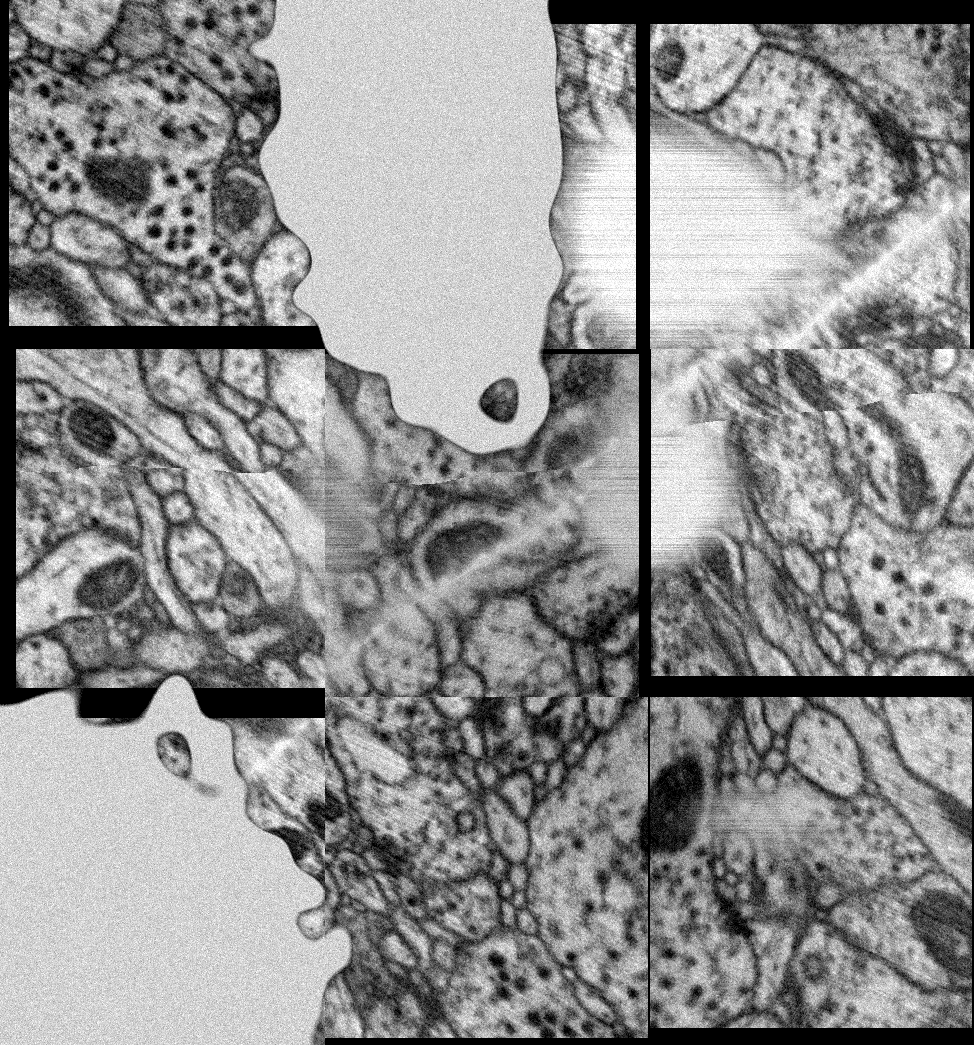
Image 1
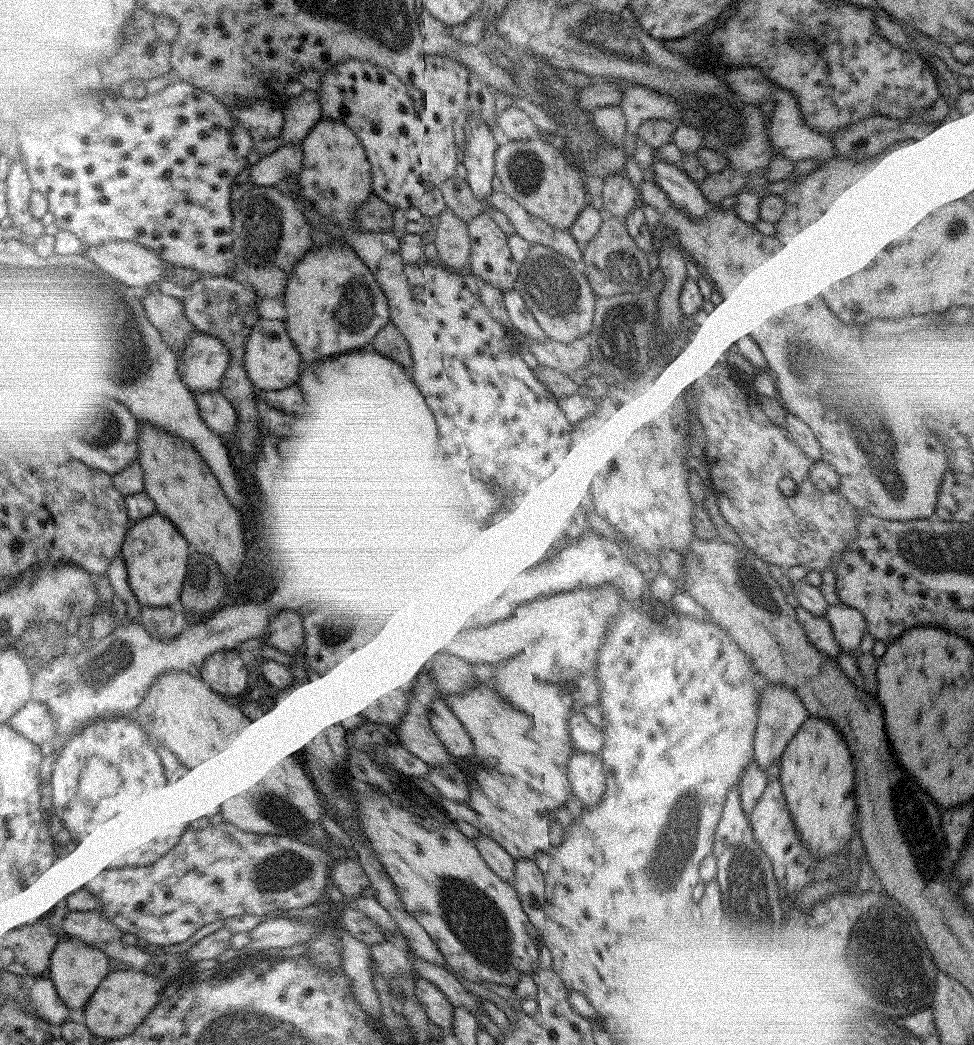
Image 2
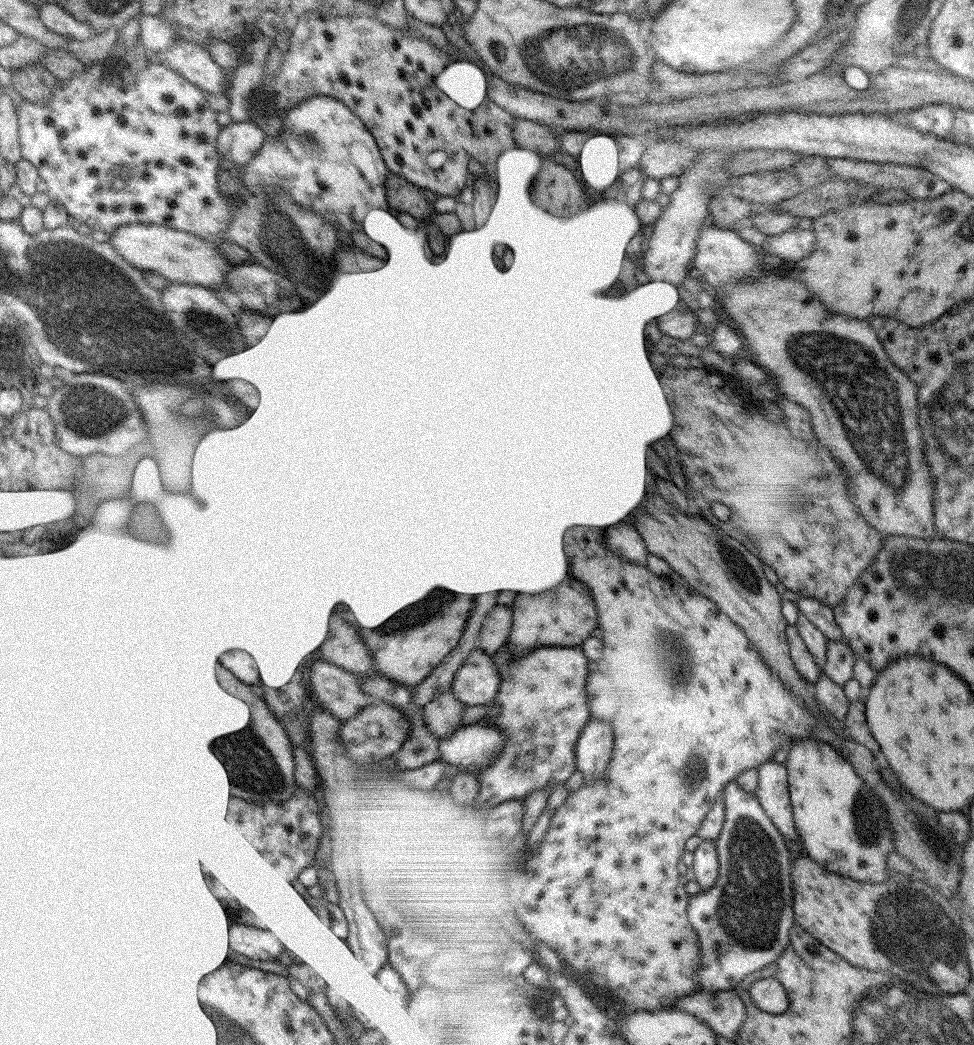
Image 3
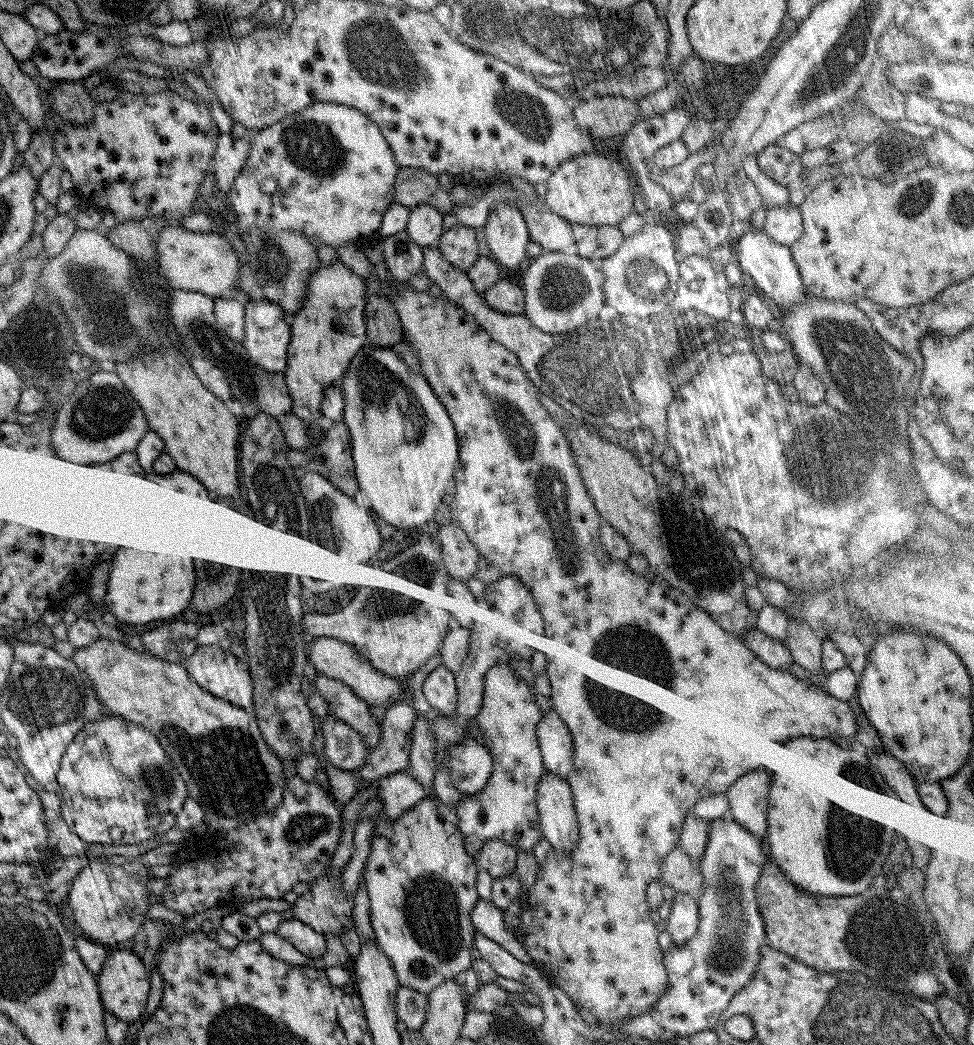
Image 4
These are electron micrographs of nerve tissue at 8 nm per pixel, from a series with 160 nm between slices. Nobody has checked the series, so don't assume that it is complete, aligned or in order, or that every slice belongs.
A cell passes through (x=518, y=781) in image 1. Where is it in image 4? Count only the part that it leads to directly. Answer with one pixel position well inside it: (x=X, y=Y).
(x=497, y=858)

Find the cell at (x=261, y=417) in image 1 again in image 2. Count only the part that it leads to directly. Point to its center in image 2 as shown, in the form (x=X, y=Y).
(x=287, y=426)

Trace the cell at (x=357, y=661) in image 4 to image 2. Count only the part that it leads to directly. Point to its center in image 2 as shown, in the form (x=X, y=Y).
(x=286, y=631)

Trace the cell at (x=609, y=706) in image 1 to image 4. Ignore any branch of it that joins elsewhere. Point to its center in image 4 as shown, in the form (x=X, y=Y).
(x=554, y=798)

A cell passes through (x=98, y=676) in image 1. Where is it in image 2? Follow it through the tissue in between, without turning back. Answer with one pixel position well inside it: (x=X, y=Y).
(x=35, y=720)

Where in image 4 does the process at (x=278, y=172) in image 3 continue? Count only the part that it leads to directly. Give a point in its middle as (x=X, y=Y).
(x=329, y=173)

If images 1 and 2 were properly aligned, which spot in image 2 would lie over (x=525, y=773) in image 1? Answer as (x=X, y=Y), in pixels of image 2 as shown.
(x=527, y=851)

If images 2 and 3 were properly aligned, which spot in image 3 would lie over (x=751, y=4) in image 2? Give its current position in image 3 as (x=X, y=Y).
(x=806, y=45)

